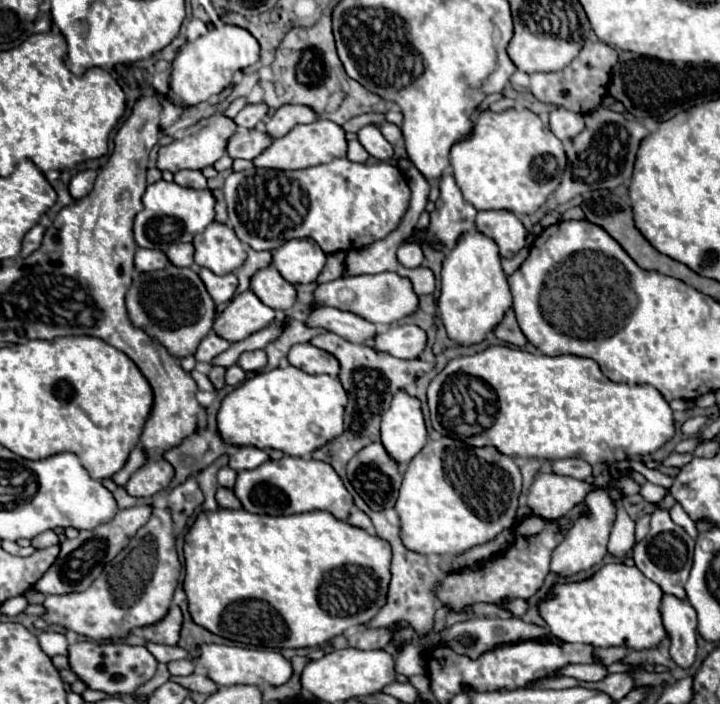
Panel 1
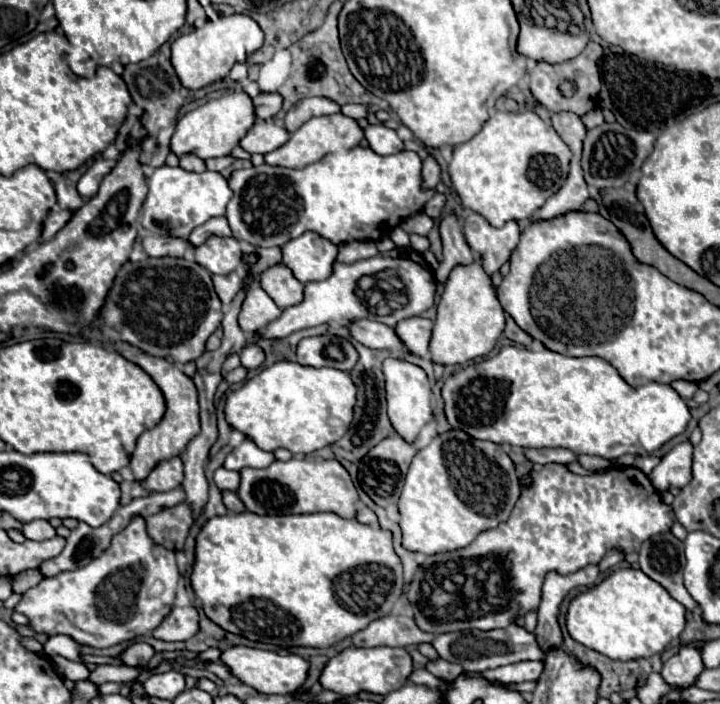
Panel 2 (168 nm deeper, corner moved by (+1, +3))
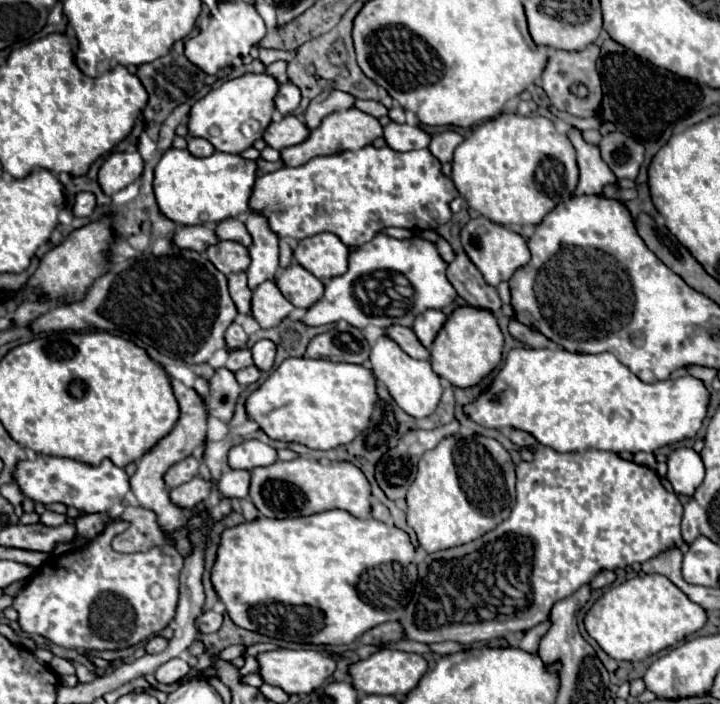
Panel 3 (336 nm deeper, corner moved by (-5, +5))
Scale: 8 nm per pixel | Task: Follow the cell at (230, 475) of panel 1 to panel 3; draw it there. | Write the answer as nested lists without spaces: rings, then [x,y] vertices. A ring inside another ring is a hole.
[[[225,470],[219,480],[219,492],[227,498],[245,498],[249,492],[251,474],[247,470]]]

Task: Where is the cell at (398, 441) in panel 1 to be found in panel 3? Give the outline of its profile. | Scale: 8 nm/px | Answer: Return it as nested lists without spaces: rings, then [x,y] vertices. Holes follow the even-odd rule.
[[[381,336],[373,346],[371,346],[371,368],[373,374],[377,376],[379,382],[383,382],[389,390],[389,394],[393,396],[393,400],[413,418],[425,418],[431,416],[439,404],[441,398],[441,384],[439,384],[439,376],[435,376],[435,372],[431,370],[429,362],[423,360],[415,360],[409,354],[405,354],[399,344],[395,344],[395,340],[391,340],[389,336]]]

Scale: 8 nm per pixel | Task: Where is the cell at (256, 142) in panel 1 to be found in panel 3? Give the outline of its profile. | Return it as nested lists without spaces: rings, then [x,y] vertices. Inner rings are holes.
[[[289,114],[285,116],[281,122],[273,122],[263,138],[265,142],[275,148],[275,150],[283,150],[283,148],[289,148],[289,146],[295,146],[295,144],[301,144],[305,138],[309,136],[309,128],[305,122],[301,122],[297,116]]]

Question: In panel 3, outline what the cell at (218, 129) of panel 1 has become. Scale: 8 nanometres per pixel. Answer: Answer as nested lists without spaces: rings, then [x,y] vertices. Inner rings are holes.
[[[247,72],[243,76],[223,82],[219,88],[209,90],[201,100],[193,104],[191,114],[189,114],[189,136],[201,136],[209,140],[215,146],[215,150],[229,152],[229,154],[241,154],[253,142],[249,142],[239,132],[239,126],[247,122],[249,118],[255,118],[261,122],[263,128],[267,128],[271,124],[271,116],[275,110],[277,90],[279,90],[277,80],[265,72],[261,74]]]

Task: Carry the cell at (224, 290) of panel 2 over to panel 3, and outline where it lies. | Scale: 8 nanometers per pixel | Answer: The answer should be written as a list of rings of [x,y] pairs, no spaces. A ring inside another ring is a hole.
[[[237,272],[237,274],[229,274],[227,276],[229,280],[229,292],[231,292],[231,298],[237,306],[237,310],[245,316],[251,314],[251,290],[247,286],[247,274],[245,272]]]

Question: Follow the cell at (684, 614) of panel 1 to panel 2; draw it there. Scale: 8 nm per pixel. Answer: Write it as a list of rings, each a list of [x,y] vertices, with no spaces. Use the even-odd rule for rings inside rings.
[[[681,646],[679,652],[671,656],[667,664],[663,664],[661,676],[669,684],[685,688],[693,684],[693,680],[699,676],[701,670],[703,670],[703,662],[701,662],[699,650],[693,646]]]

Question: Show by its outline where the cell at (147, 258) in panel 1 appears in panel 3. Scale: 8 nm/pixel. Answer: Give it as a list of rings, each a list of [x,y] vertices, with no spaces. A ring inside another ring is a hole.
[[[179,226],[175,230],[175,244],[179,248],[189,248],[195,252],[205,252],[209,246],[217,244],[219,238],[211,226]]]

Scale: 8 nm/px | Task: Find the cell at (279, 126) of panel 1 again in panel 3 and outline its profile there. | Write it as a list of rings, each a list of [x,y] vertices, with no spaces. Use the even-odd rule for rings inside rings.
[[[323,90],[315,100],[311,100],[307,112],[305,112],[305,122],[309,130],[315,130],[325,116],[337,110],[349,110],[355,106],[355,98],[347,92],[341,90]]]

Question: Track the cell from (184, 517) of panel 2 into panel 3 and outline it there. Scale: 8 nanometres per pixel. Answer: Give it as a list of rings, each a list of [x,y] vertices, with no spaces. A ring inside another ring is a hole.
[[[127,506],[117,520],[129,522],[129,528],[117,534],[111,546],[117,552],[147,552],[153,546],[169,542],[155,522],[155,514],[141,506]]]

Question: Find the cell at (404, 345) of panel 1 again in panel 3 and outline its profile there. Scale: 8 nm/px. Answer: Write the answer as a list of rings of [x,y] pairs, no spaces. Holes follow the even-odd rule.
[[[427,310],[423,314],[419,314],[415,318],[415,324],[413,324],[413,332],[417,334],[417,338],[421,340],[421,344],[425,348],[431,348],[437,332],[443,328],[447,316],[441,312],[441,310]]]

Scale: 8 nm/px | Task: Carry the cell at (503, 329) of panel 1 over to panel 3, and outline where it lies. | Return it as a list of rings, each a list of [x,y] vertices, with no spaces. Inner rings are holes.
[[[511,320],[509,332],[511,332],[517,340],[521,340],[523,344],[527,344],[529,348],[547,348],[547,346],[549,346],[549,340],[547,340],[541,332],[533,330],[533,328],[517,322],[517,320]]]

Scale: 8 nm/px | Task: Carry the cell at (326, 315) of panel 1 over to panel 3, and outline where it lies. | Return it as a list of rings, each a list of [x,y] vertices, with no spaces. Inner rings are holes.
[[[391,326],[387,330],[387,334],[401,346],[403,352],[407,352],[409,356],[417,358],[417,360],[429,360],[431,354],[427,348],[423,348],[423,344],[419,342],[419,338],[415,336],[415,332],[411,328],[405,326]]]

